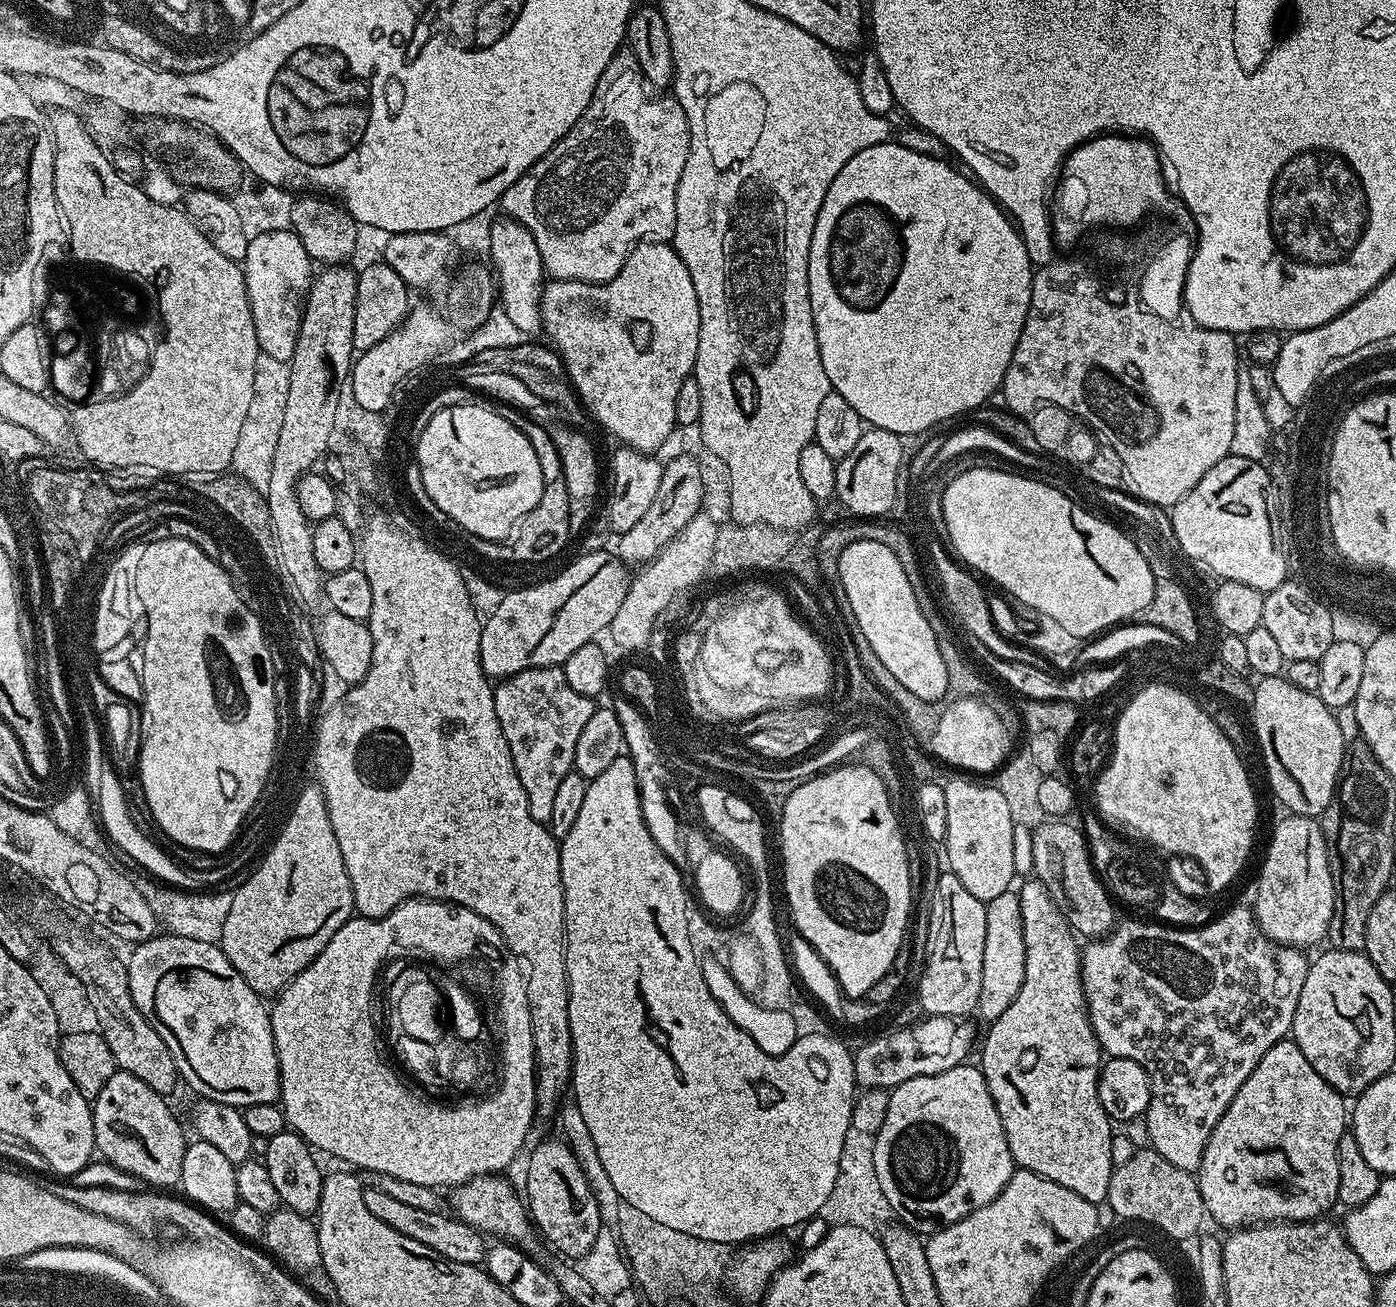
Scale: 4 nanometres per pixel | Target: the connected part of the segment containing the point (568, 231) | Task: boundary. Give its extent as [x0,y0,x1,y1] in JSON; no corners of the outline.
[498,50,690,284]

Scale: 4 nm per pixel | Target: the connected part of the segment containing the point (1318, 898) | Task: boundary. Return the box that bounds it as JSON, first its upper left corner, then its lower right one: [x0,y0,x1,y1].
[1254,814,1338,950]

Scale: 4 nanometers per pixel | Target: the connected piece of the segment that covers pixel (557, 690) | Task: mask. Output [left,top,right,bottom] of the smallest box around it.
[494,666,597,825]

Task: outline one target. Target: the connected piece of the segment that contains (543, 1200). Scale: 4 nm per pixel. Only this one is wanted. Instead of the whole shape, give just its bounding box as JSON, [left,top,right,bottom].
[523,1139,600,1258]

